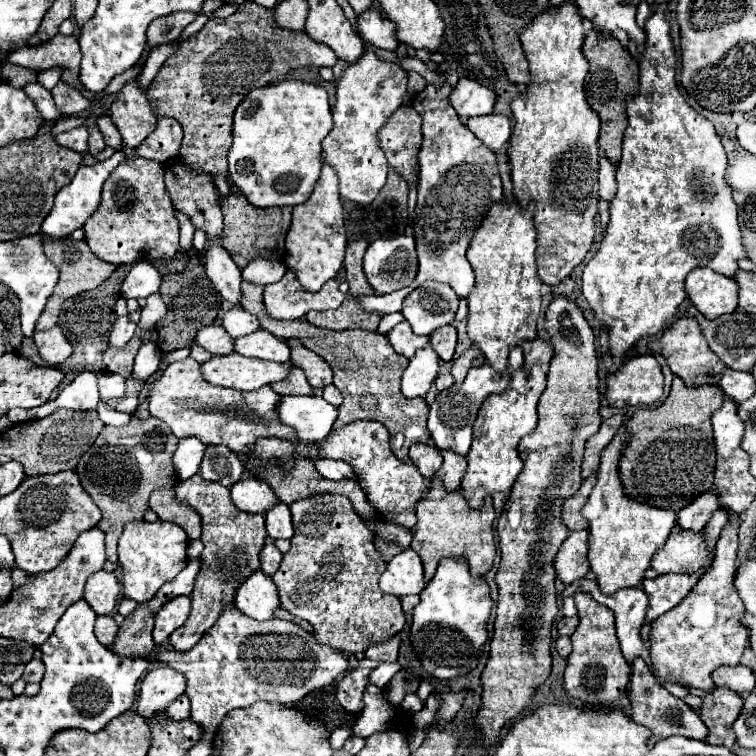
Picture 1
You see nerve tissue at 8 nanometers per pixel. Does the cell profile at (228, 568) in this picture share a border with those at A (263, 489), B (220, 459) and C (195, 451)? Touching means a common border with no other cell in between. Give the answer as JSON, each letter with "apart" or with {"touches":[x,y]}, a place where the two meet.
{"A":{"touches":[240,509]},"B":{"touches":[213,481]},"C":{"touches":[187,478]}}

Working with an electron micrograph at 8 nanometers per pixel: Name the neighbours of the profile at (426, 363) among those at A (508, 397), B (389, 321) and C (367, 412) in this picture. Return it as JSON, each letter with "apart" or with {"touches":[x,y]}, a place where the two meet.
{"A":"apart","B":"apart","C":{"touches":[400,385]}}

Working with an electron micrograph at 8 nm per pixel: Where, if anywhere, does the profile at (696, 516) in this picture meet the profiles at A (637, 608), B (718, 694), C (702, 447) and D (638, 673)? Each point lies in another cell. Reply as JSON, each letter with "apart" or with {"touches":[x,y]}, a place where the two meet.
{"A":"apart","B":"apart","C":{"touches":[693,500]},"D":"apart"}

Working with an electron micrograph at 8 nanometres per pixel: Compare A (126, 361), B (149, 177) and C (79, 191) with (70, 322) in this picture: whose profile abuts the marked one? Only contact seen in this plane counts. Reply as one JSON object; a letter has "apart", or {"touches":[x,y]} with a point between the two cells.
{"A":{"touches":[102,358]},"B":{"touches":[124,263]},"C":"apart"}

